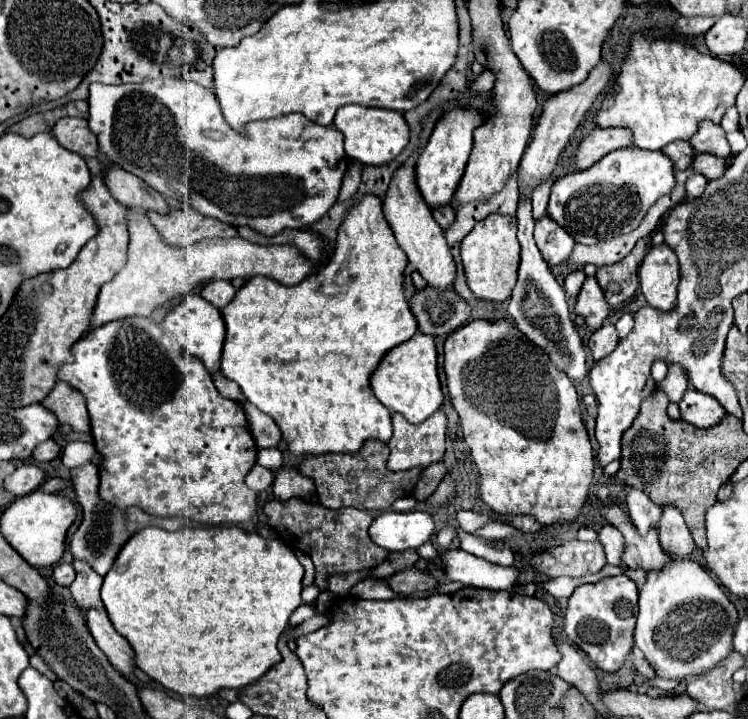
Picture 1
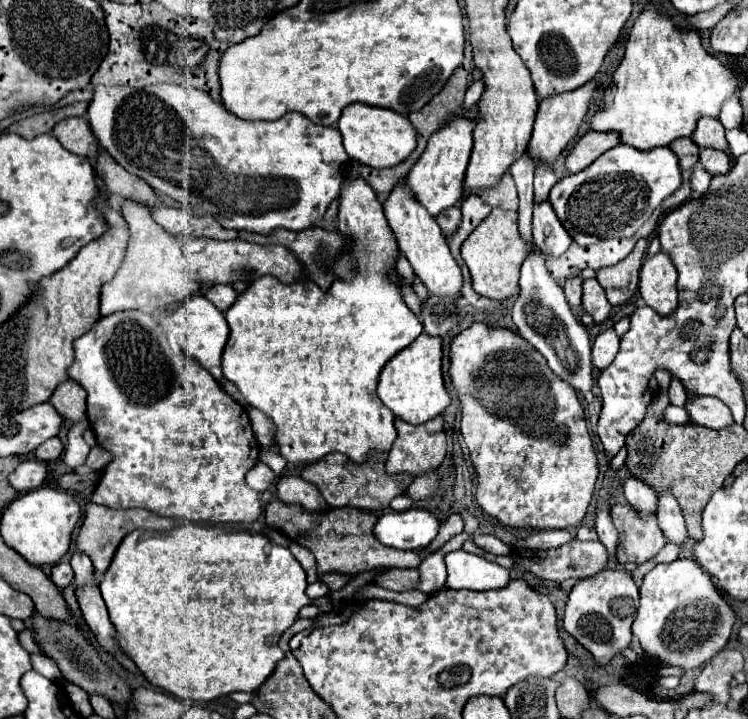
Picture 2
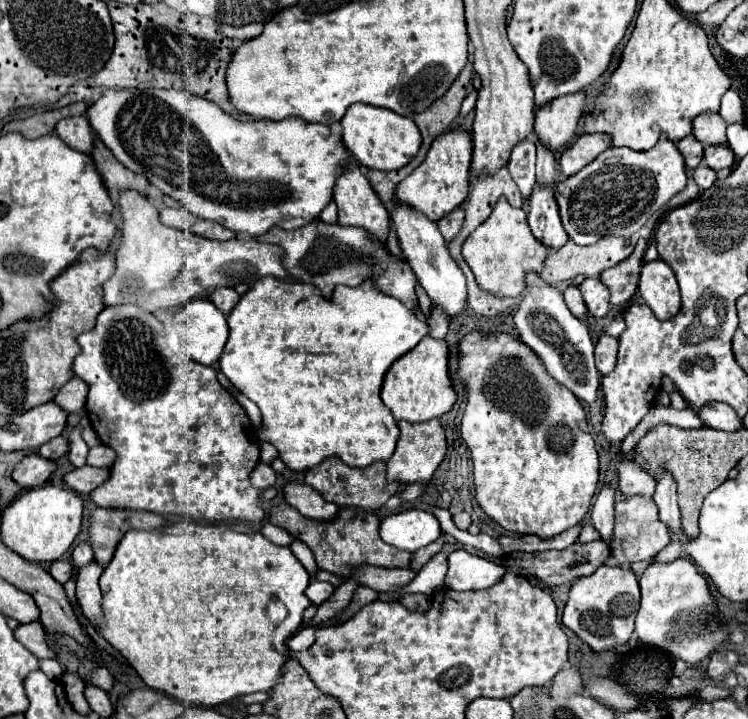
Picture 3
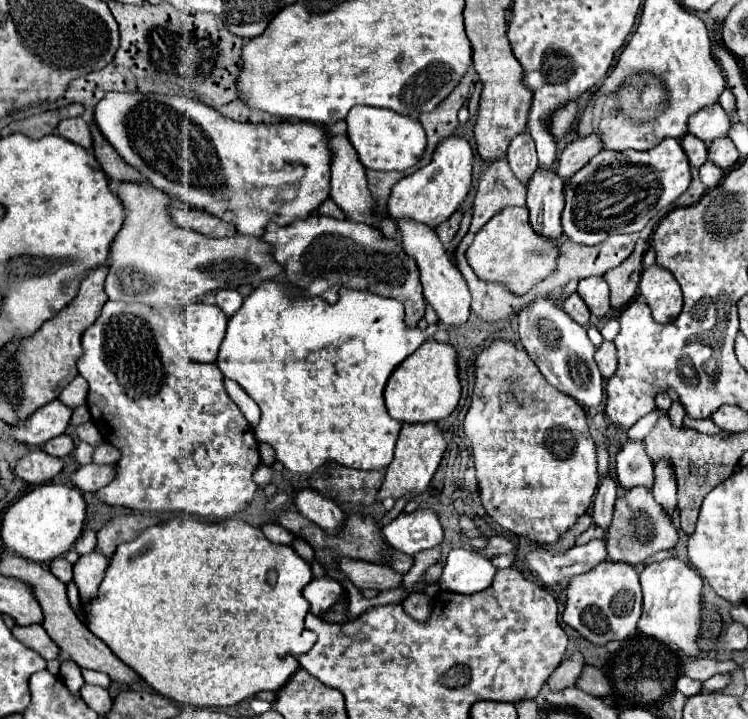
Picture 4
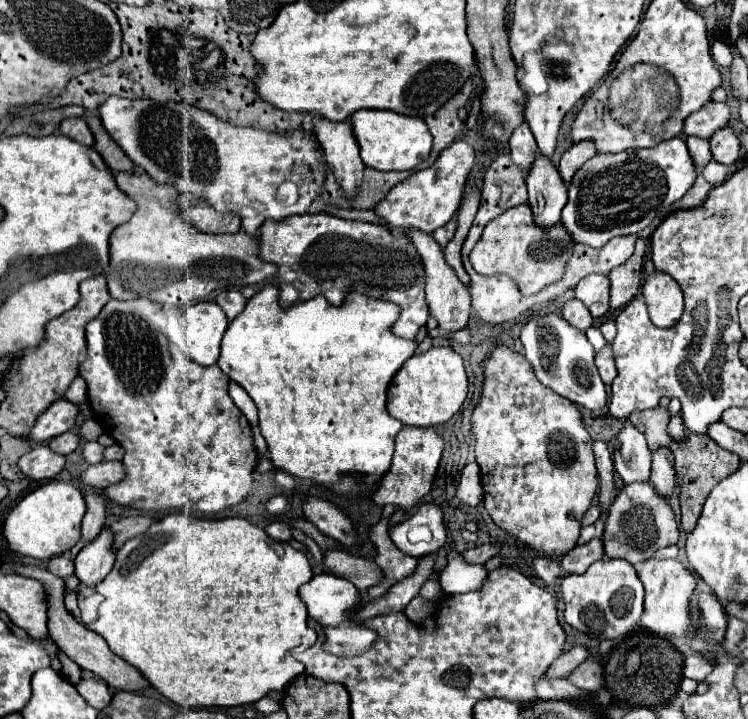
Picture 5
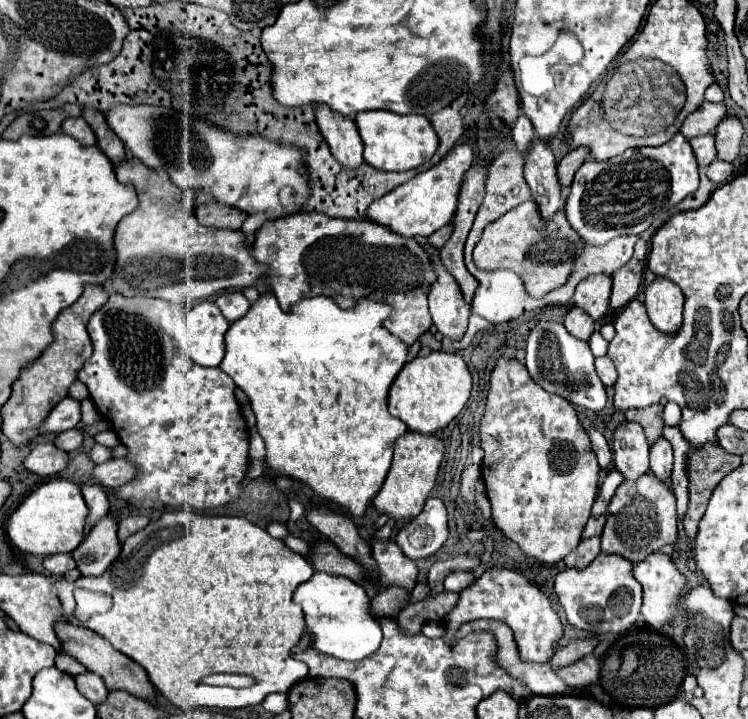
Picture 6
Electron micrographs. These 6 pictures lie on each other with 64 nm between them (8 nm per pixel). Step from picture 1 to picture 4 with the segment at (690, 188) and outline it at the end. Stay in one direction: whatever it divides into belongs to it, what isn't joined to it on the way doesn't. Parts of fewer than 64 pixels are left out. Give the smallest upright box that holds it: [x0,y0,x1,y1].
[700,162,724,188]

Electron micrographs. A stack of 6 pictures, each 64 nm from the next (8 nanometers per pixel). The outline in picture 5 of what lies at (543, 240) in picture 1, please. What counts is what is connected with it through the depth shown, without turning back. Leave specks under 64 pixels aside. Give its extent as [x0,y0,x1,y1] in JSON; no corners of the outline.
[526,154,566,228]

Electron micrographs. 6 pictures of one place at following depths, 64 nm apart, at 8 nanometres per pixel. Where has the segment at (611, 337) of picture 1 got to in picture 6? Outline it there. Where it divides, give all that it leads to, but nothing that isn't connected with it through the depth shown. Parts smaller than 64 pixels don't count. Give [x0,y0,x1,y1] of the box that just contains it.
[596,356,616,388]

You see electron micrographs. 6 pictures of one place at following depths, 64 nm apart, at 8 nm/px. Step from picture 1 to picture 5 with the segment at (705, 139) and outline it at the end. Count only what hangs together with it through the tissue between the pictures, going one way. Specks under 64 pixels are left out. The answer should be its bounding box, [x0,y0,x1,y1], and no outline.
[684,102,730,138]

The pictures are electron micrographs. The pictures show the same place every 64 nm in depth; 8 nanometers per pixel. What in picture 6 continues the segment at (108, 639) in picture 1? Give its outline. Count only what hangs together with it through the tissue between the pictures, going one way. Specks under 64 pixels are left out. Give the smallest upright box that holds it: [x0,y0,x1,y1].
[72,514,120,576]

